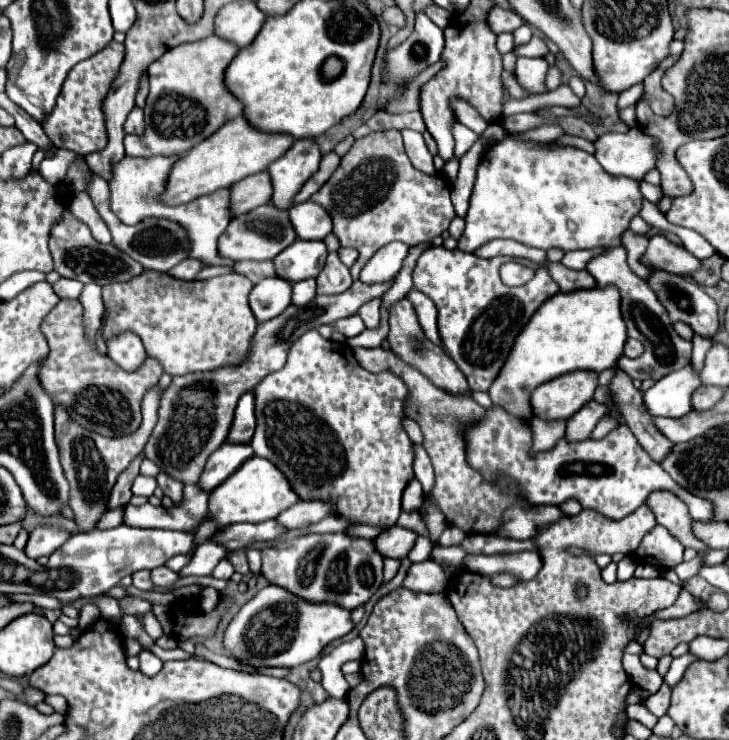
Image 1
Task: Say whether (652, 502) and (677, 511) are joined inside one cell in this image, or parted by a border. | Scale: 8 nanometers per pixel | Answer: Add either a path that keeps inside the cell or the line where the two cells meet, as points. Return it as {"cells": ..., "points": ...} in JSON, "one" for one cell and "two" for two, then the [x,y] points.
{"cells":"one","points":[[666,504]]}

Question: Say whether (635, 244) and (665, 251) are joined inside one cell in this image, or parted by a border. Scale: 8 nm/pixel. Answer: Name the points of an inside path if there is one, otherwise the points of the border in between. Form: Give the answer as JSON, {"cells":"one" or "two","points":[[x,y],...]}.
{"cells":"two","points":[[650,238],[648,249],[646,249],[646,252],[640,257],[639,261],[651,270]]}

